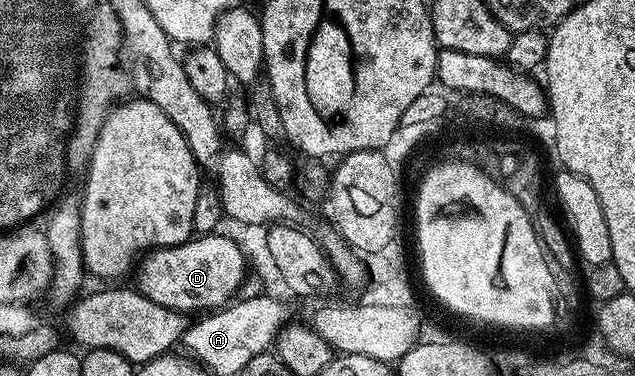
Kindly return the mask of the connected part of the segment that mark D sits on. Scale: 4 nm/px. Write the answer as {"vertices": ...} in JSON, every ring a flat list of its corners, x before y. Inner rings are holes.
{"vertices":[[205,234,192,237,180,246,160,246,143,255,134,271,134,285,139,293,143,294,153,304,161,304,165,308,192,312,214,312,230,303,238,295,239,286,242,285,249,274,249,258,243,254,241,248,231,239,217,234]]}

